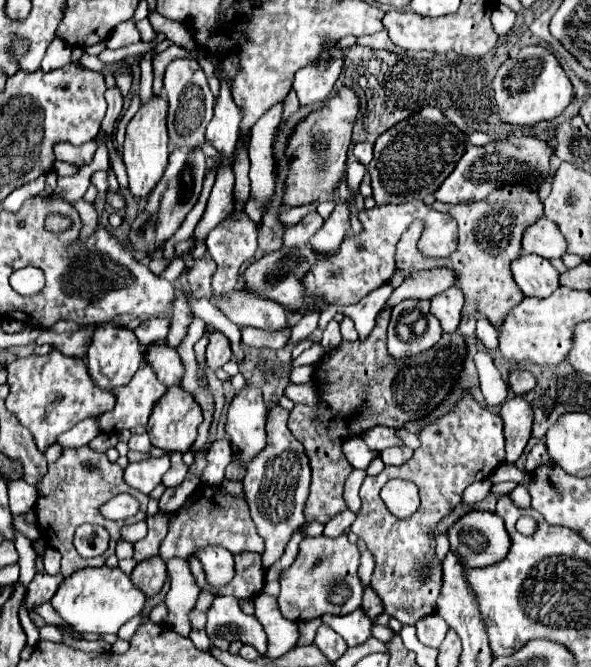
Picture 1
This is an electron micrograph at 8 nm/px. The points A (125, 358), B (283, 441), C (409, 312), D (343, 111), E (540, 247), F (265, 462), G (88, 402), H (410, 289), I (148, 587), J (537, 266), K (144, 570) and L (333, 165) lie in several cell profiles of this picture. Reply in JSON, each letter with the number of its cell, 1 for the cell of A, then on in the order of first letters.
{"A":1,"B":2,"C":3,"D":4,"E":5,"F":2,"G":6,"H":7,"I":8,"J":9,"K":8,"L":4}

